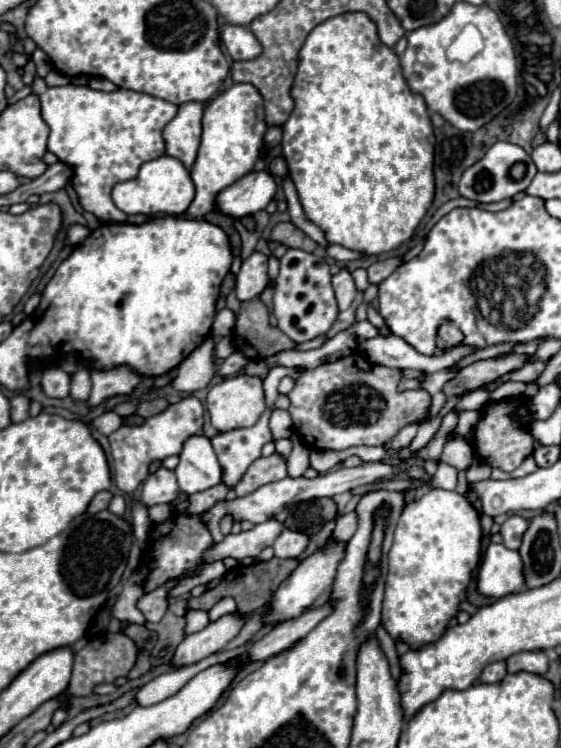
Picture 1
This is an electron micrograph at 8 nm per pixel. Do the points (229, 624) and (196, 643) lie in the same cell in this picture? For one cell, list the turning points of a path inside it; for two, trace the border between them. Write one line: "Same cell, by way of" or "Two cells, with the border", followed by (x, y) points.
Same cell, by way of (200, 639)

